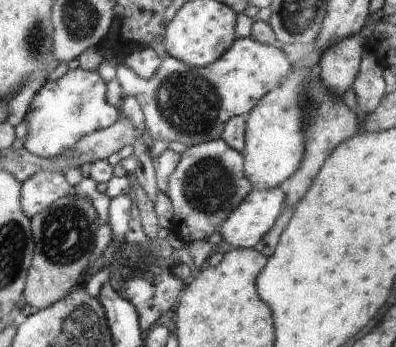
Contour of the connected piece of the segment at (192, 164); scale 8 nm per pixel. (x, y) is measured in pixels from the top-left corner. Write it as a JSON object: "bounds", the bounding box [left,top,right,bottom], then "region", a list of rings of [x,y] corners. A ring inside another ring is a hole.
{"bounds":[166,138,252,244],"region":[[[222,138],[188,146],[179,155],[166,191],[173,205],[172,227],[169,230],[180,236],[185,244],[208,240],[213,233],[220,232],[226,218],[252,190],[250,180],[244,175],[243,163],[243,155]]]}

